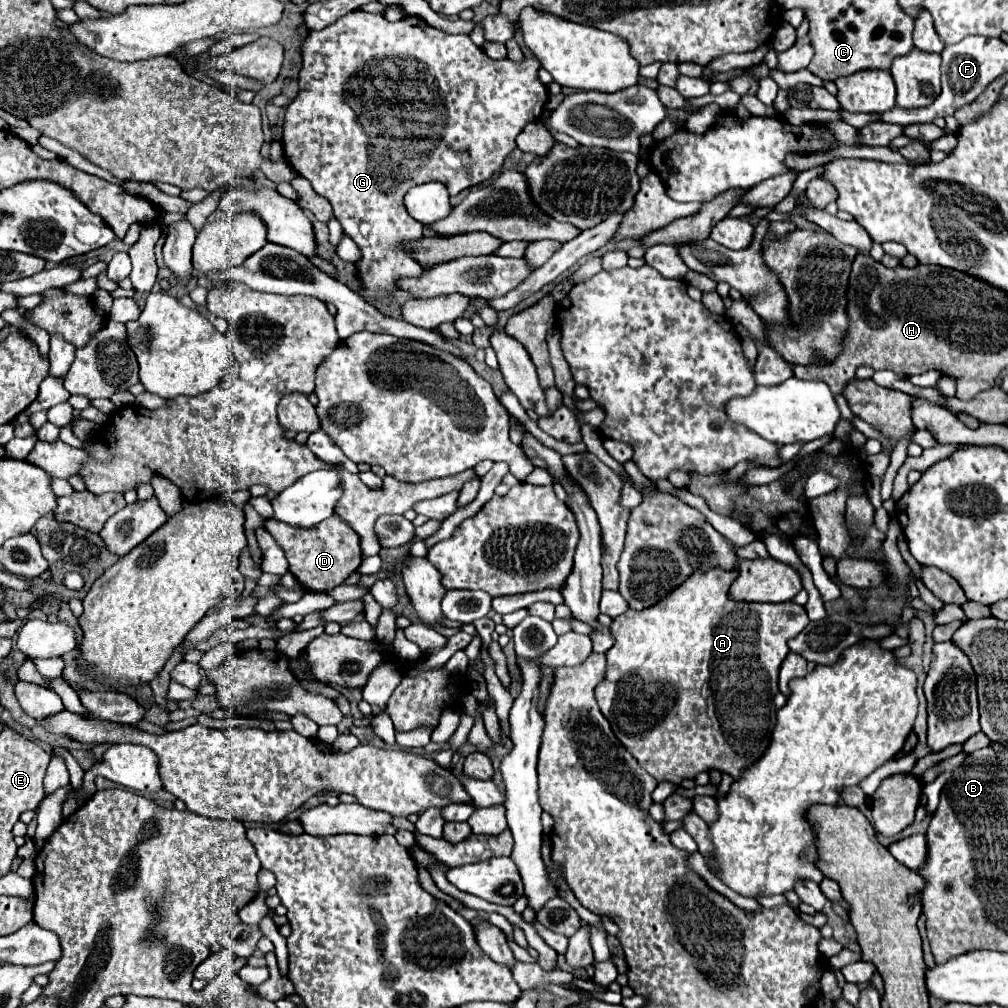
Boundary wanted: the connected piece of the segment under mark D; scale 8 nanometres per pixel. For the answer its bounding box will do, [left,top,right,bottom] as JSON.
[265,516,361,592]

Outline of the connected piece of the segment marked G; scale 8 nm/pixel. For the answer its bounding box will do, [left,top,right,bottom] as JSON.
[283,12,549,302]

